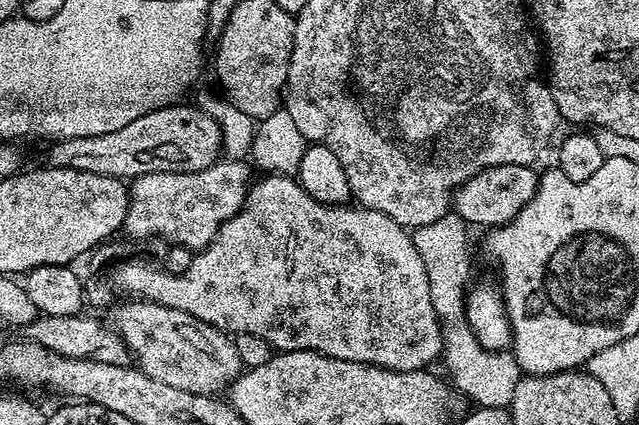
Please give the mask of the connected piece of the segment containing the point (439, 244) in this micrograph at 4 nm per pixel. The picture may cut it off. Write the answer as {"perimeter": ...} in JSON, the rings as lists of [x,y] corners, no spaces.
{"perimeter":[[[448,211],[434,223],[425,223],[425,227],[414,230],[411,238],[417,247],[417,255],[421,255],[421,263],[425,265],[425,275],[429,275],[429,295],[433,299],[435,314],[439,317],[439,326],[443,329],[441,361],[447,364],[446,376],[464,398],[477,401],[478,406],[484,409],[507,409],[513,399],[513,391],[517,391],[521,370],[514,353],[481,347],[467,325],[463,289],[471,271],[471,263],[467,259],[467,232],[467,222],[454,211]]]}

